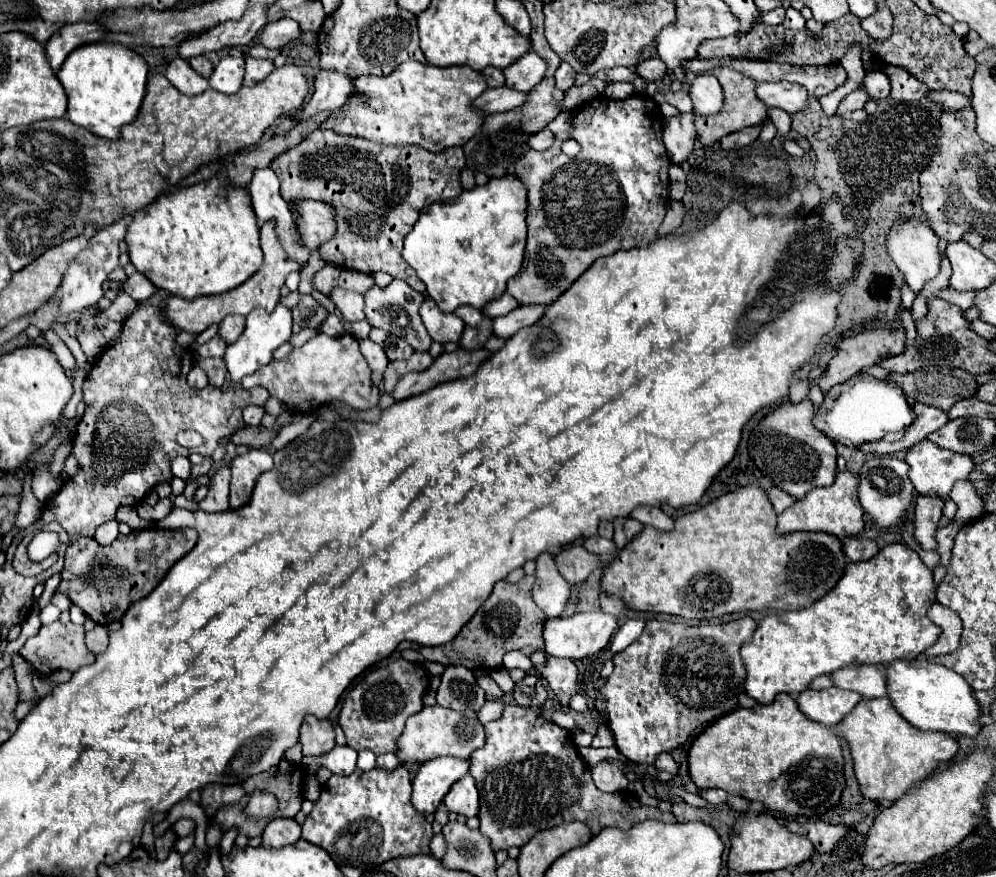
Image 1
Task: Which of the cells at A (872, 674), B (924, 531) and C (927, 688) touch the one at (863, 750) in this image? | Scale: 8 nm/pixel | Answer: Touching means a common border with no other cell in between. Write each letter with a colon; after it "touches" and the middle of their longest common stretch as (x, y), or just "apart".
A: touches (875, 697)
B: apart
C: touches (916, 726)

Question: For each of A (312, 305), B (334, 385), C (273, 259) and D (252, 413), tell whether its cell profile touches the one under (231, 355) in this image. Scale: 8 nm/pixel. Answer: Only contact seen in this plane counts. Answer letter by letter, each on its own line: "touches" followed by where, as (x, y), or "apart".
A: touches (292, 321)
B: touches (255, 371)
C: touches (263, 308)
D: apart

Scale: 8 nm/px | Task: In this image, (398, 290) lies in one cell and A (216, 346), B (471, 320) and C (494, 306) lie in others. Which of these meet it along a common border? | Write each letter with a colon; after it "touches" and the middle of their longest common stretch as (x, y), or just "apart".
A: apart
B: apart
C: apart

